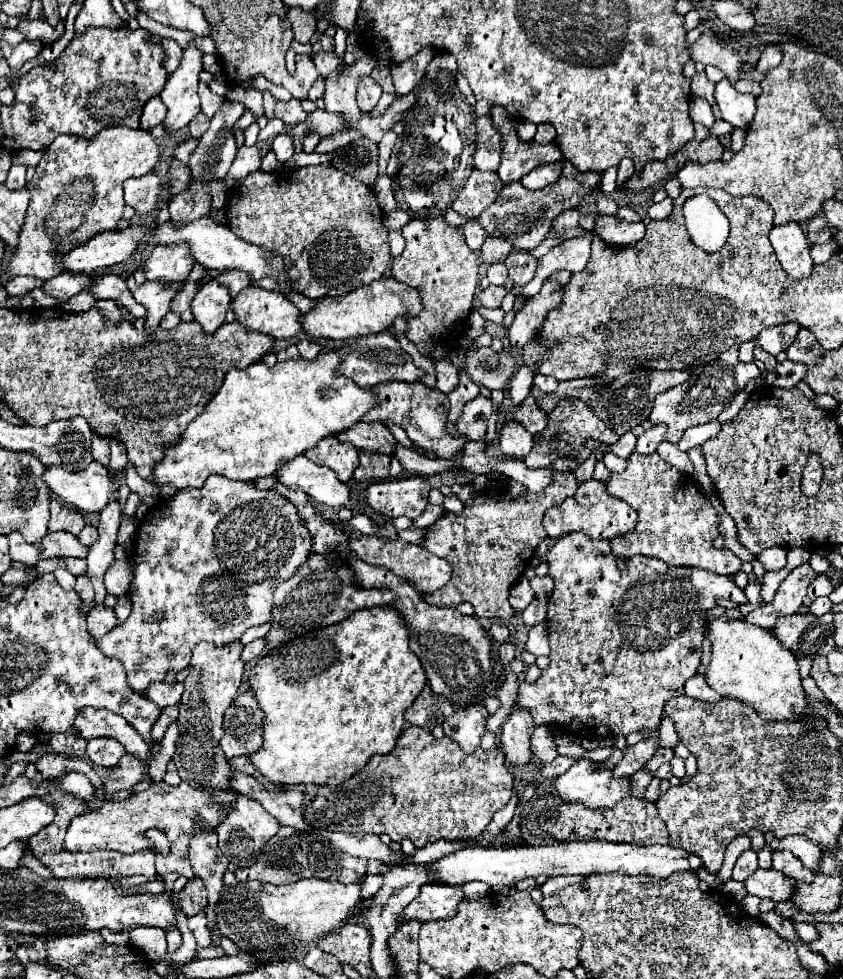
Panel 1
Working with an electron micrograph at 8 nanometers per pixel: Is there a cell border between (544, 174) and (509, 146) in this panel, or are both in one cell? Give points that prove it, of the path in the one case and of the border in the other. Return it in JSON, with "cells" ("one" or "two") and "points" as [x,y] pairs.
{"cells":"two","points":[[519,183],[520,180],[523,178],[523,175],[526,175],[530,170],[535,169],[535,167],[550,162],[561,162]]}

